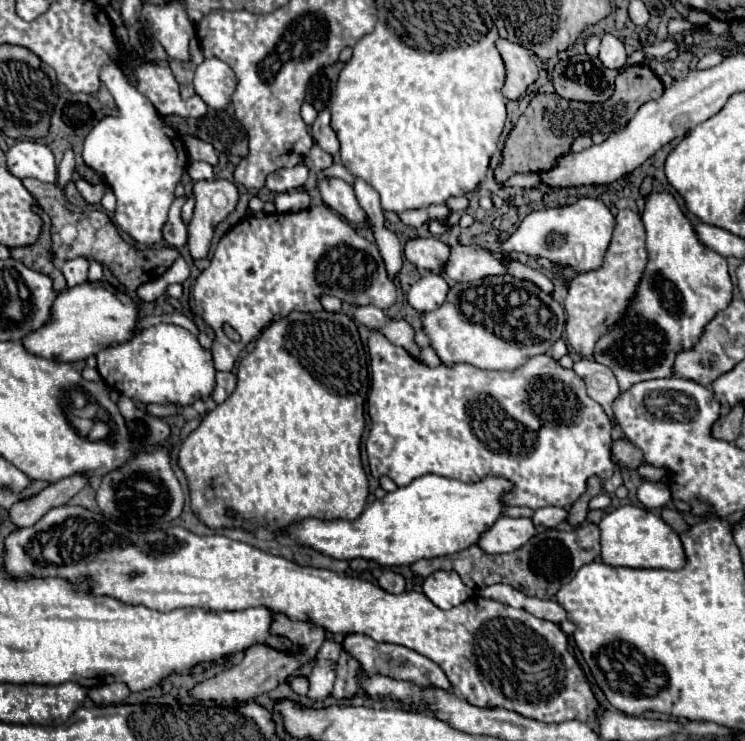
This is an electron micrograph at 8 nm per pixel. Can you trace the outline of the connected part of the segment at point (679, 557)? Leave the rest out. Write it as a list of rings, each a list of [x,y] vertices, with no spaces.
[[[622,506],[606,514],[600,524],[600,558],[608,566],[626,568],[666,568],[680,570],[684,566],[684,548],[678,534],[654,512],[638,506]]]

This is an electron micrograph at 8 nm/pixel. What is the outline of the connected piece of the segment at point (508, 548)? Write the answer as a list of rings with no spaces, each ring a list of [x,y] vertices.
[[[502,516],[488,532],[482,534],[478,546],[490,554],[506,554],[522,548],[530,536],[536,536],[536,526],[530,518]]]

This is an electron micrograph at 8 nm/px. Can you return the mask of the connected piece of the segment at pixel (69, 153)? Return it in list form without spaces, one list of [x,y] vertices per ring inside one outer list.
[[[67,149],[58,166],[58,182],[56,182],[56,184],[58,184],[60,188],[64,188],[66,182],[72,179],[75,169],[75,153],[72,149]]]

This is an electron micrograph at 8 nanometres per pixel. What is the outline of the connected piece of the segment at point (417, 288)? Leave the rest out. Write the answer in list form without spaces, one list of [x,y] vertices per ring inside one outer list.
[[[428,274],[410,286],[408,304],[420,314],[432,312],[446,300],[446,292],[448,284],[444,278],[438,274]]]

